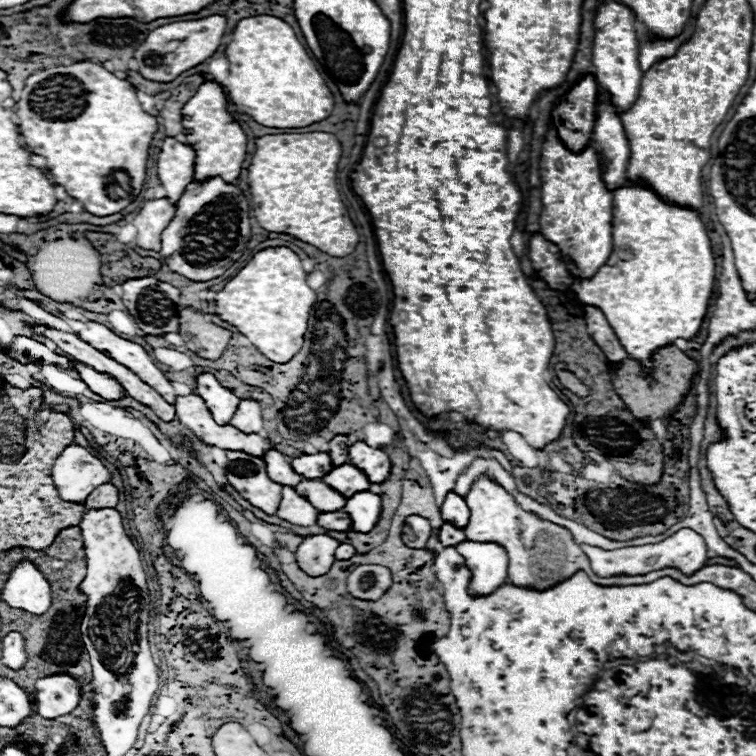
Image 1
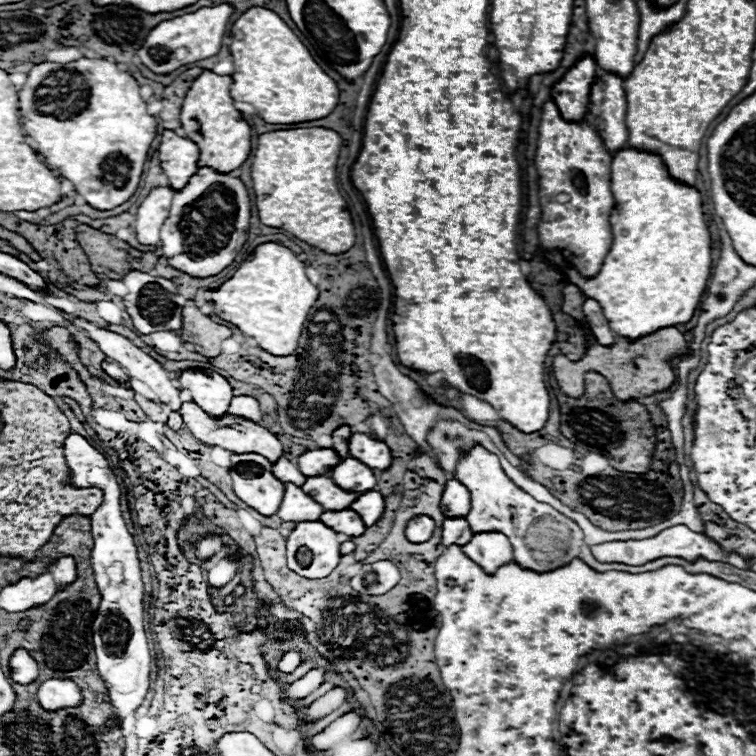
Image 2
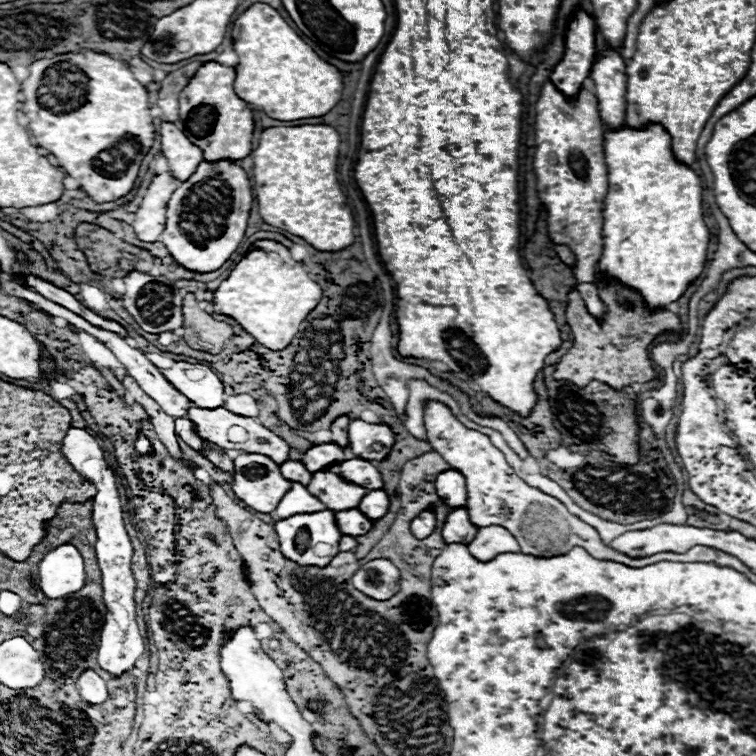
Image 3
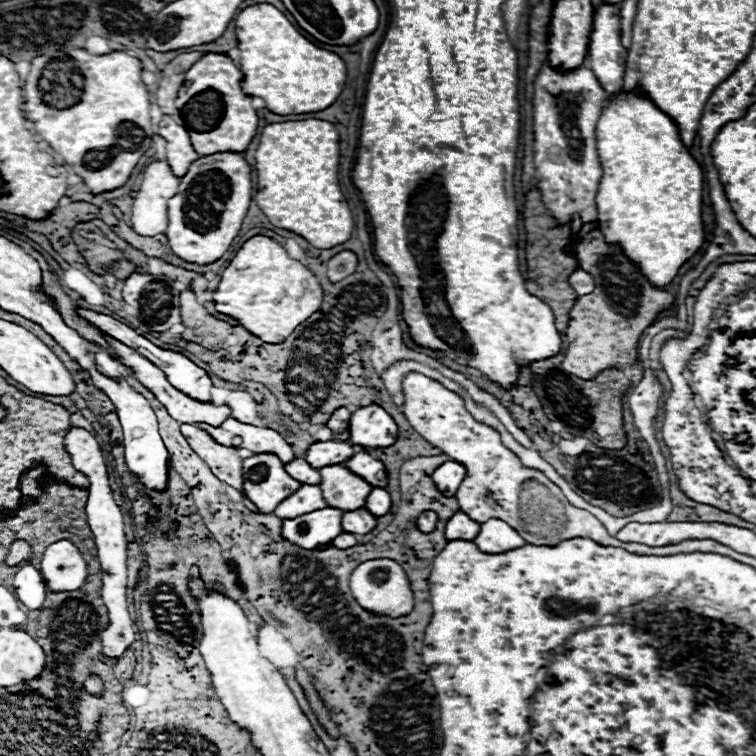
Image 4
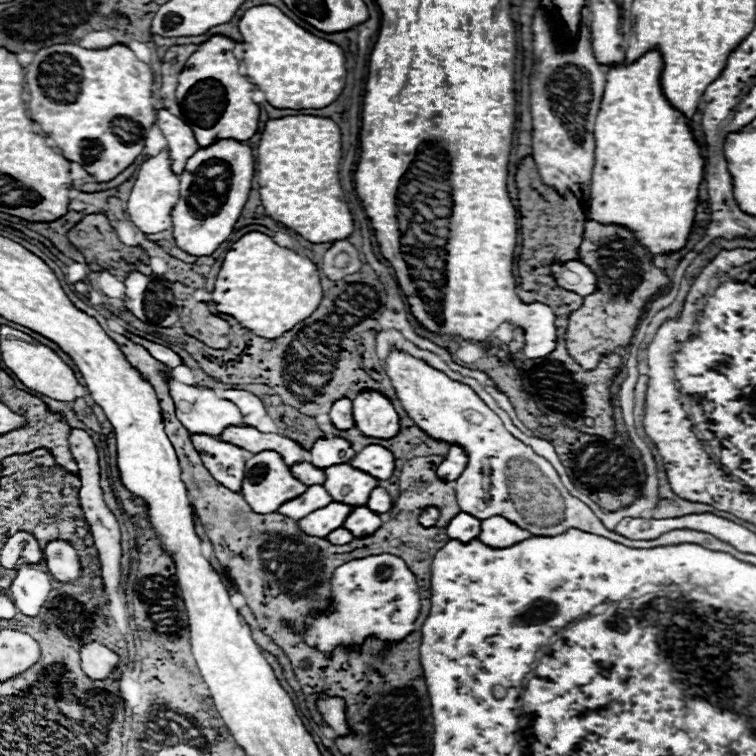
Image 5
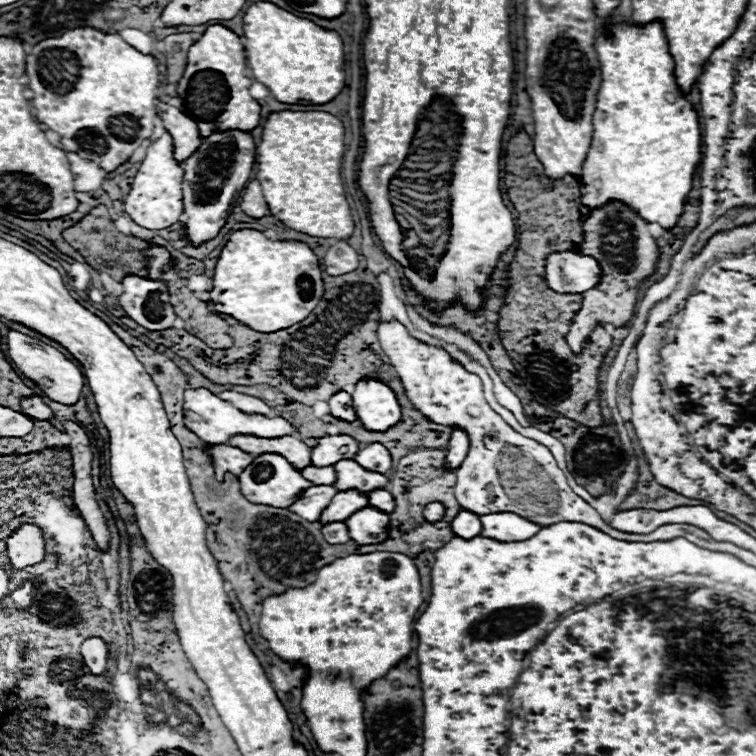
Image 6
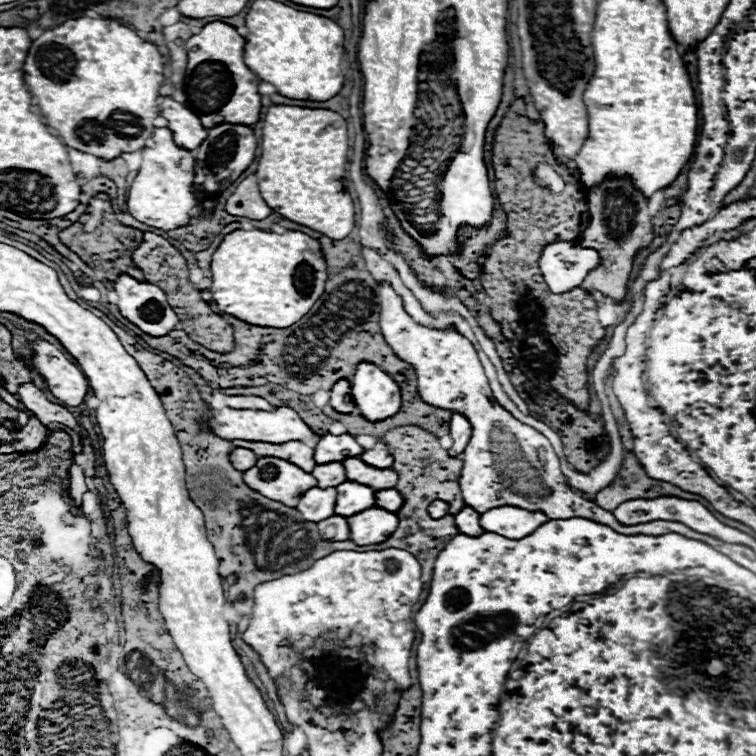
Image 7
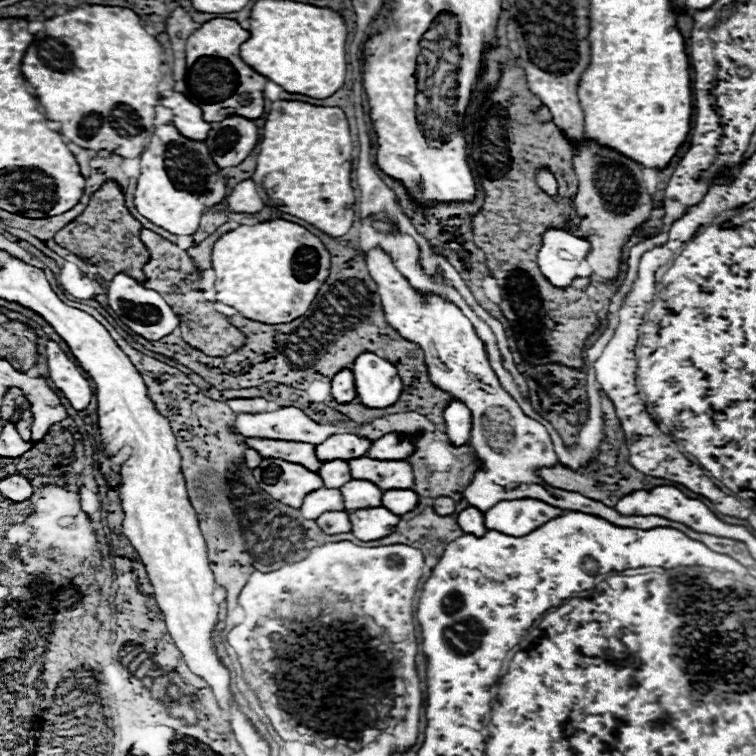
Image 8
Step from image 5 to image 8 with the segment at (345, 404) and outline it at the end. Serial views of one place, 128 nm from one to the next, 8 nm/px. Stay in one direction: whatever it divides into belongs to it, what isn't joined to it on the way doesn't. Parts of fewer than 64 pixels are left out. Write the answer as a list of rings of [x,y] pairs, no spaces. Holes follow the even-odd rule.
[[[342,370],[332,378],[332,396],[338,402],[352,402],[356,398],[356,388],[354,388],[354,376],[350,370]]]

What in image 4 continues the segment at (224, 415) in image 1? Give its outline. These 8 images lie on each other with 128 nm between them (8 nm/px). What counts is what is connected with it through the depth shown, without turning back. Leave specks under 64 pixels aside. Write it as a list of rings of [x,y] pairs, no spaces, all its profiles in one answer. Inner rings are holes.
[[[80,308],[78,312],[80,312],[80,316],[84,316],[86,320],[90,320],[92,324],[96,324],[96,326],[98,326],[102,332],[106,332],[108,336],[114,336],[116,340],[122,340],[122,344],[134,348],[136,352],[140,352],[142,356],[146,356],[152,364],[158,364],[158,368],[162,368],[162,372],[168,376],[170,384],[172,384],[174,388],[178,388],[180,392],[186,392],[186,394],[192,396],[194,400],[202,400],[202,402],[210,402],[210,400],[212,400],[212,396],[210,396],[210,390],[212,390],[212,380],[210,380],[210,376],[206,374],[206,370],[202,370],[202,368],[198,368],[194,362],[190,362],[184,354],[158,348],[156,344],[152,344],[150,340],[146,340],[144,336],[140,336],[140,334],[138,334],[136,330],[132,330],[130,326],[126,326],[126,324],[122,324],[122,322],[110,318],[110,316],[96,314],[96,312],[92,312],[92,310],[82,310],[82,308]]]

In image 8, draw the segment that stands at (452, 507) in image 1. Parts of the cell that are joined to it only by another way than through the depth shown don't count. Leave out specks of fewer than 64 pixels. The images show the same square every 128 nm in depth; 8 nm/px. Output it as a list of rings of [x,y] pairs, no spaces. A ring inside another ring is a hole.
[[[450,400],[450,404],[446,406],[446,412],[442,416],[444,416],[448,440],[454,446],[462,446],[464,442],[468,442],[472,418],[470,418],[470,410],[466,408],[466,404],[462,404],[460,400]]]

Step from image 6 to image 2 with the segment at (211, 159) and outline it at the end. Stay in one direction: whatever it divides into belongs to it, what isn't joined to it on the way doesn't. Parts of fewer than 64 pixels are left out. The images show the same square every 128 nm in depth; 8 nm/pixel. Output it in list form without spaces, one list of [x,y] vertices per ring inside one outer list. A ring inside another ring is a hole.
[[[208,166],[188,180],[188,184],[174,194],[170,214],[162,226],[160,242],[168,264],[194,278],[208,278],[222,272],[234,262],[236,254],[248,238],[250,196],[240,178],[220,174]]]

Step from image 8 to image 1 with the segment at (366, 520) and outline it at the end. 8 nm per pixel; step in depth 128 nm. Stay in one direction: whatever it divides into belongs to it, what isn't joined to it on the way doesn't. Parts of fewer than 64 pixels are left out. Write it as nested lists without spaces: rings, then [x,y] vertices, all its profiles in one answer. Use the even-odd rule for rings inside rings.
[[[320,512],[318,514],[318,526],[326,530],[350,530],[352,528],[352,518],[346,512]]]

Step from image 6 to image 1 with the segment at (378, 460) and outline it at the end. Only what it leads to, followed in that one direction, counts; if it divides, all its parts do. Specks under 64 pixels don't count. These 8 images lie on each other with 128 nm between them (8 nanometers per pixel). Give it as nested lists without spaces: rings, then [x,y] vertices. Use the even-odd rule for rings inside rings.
[[[350,462],[342,466],[334,466],[326,476],[322,476],[322,480],[326,480],[330,488],[342,492],[342,496],[346,498],[370,488],[370,480],[366,478],[366,474],[360,468],[354,468],[354,464]]]

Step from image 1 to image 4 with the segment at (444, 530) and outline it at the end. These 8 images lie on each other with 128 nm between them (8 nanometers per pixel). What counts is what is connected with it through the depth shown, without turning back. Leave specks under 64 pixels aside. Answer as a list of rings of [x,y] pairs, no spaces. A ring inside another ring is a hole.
[[[460,510],[446,524],[448,540],[474,540],[478,536],[478,532],[480,532],[480,524],[470,520],[470,516]]]

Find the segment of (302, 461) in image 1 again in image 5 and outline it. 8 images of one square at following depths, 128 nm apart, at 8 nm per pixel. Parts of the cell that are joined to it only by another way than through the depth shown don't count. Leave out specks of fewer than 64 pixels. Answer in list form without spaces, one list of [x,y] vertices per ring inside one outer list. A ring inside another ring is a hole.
[[[320,438],[310,450],[310,462],[318,468],[330,468],[330,464],[350,462],[354,454],[352,444],[344,438]]]

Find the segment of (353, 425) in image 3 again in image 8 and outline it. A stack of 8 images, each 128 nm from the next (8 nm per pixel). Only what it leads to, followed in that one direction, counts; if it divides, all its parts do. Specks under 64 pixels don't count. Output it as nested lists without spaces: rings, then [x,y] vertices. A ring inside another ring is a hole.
[[[362,352],[352,366],[356,394],[368,408],[386,408],[394,404],[402,392],[398,370],[374,352]]]

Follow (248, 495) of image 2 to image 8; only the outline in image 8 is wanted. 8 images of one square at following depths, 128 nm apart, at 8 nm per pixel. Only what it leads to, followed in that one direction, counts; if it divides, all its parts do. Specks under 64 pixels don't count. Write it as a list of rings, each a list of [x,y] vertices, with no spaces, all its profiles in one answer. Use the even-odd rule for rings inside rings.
[[[264,458],[254,470],[254,478],[264,492],[274,496],[274,500],[292,508],[300,508],[306,494],[324,486],[316,472],[278,458]]]

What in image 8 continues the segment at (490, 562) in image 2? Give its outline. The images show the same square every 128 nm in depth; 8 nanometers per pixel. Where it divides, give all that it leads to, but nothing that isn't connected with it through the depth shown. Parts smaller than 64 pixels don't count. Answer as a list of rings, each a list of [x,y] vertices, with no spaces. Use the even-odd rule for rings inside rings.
[[[534,498],[502,500],[484,512],[484,522],[488,530],[498,530],[508,536],[526,536],[562,512],[564,510]]]

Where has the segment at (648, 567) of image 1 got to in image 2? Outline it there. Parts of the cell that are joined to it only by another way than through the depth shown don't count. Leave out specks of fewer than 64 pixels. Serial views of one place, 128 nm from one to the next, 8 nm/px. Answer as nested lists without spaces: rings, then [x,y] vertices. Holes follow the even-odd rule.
[[[684,524],[670,526],[670,528],[662,530],[660,534],[652,536],[652,538],[644,538],[644,540],[626,540],[626,542],[616,540],[616,542],[596,544],[596,546],[592,546],[592,554],[600,562],[624,562],[630,566],[640,566],[640,564],[646,564],[646,562],[662,558],[662,556],[678,556],[678,558],[686,558],[686,560],[696,560],[698,556],[704,556],[708,560],[722,560],[722,562],[734,564],[736,568],[750,568],[750,564],[752,564],[752,558],[742,558],[738,552],[726,552],[714,540],[710,540],[706,534],[692,532]]]

